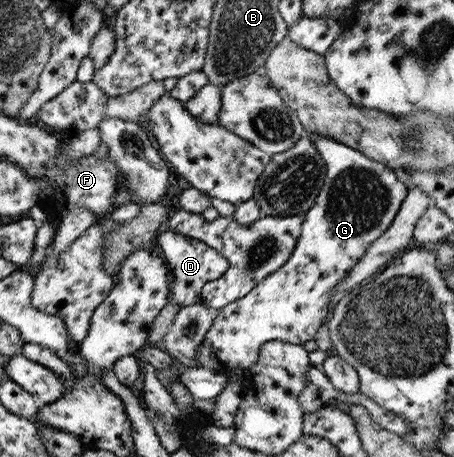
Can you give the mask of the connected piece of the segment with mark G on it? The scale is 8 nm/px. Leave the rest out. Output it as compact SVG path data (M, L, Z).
M316 134L312 143L324 160L326 171L314 203L302 218L300 234L288 260L247 295L213 312L211 327L198 347L198 367L221 371L238 366L248 370L256 362L260 346L267 341L276 340L301 346L304 341L313 339L326 317L331 290L347 277L351 267L361 259L370 243L386 231L400 208L407 186L394 169L371 160L362 152L335 142L332 138Z

